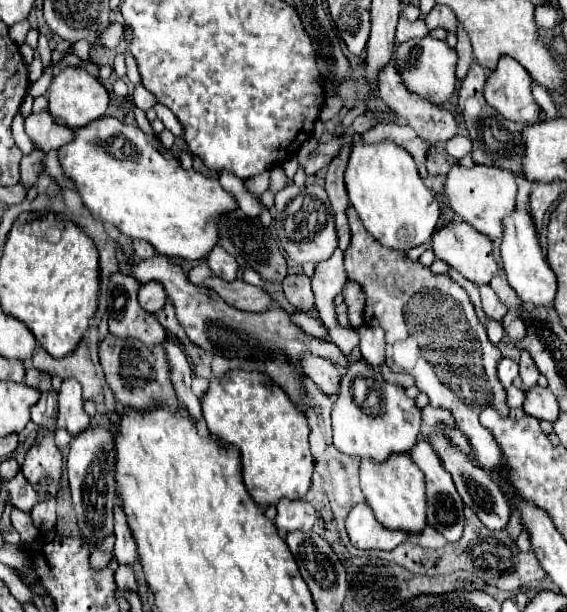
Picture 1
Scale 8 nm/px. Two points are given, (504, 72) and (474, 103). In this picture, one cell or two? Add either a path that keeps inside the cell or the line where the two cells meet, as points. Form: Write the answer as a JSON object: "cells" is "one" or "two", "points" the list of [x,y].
{"cells":"two","points":[[488,72],[483,89],[486,102],[506,120],[523,125]]}

